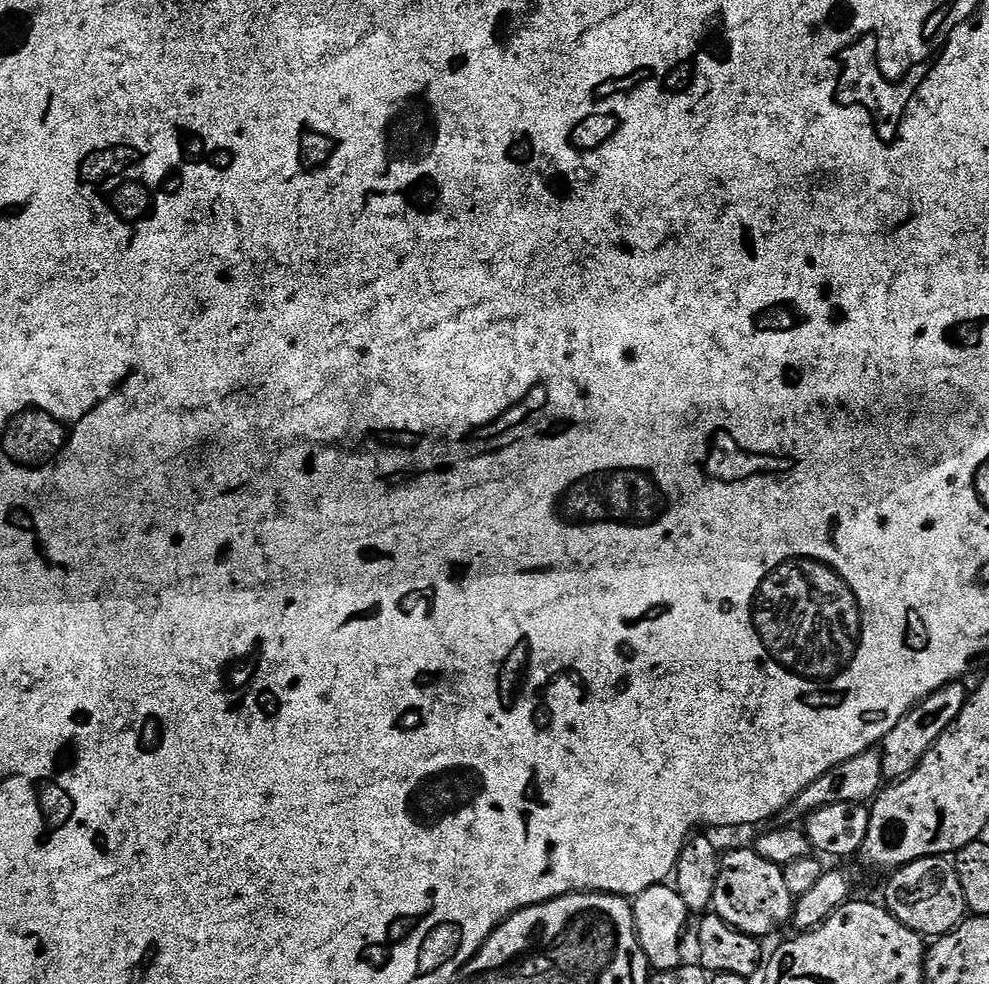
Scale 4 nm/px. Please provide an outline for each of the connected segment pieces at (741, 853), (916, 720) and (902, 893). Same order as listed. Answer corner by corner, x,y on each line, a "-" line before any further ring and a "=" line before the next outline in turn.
751,847
723,853
712,908
731,928
757,938
765,938
794,920
794,898
786,886
784,870
774,862
766,862
=
963,683
947,684
945,688
938,689
934,694
930,694
925,700
920,701
900,719
898,726
886,734
886,738
881,740
878,745
878,751
882,758
882,770
884,779
888,782
905,780
915,768
922,762
924,755
938,742
938,738
962,714
966,701
969,699
969,689
963,688
=
927,856
921,860
910,862
905,868
897,868
887,877
888,889
884,892
883,903
898,922
902,922
910,930
925,938
939,938
959,928
966,919
962,882
958,882
958,874
951,859
943,856

